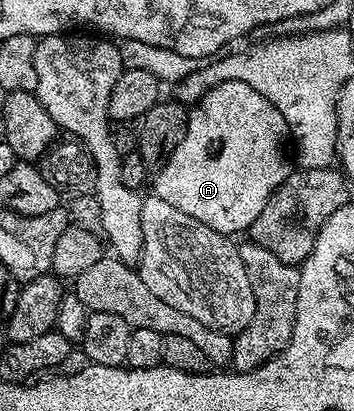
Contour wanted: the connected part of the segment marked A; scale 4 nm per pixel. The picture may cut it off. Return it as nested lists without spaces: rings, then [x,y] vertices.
[[[244,81],[212,85],[190,110],[181,143],[154,174],[153,193],[205,227],[236,235],[250,230],[253,219],[287,178],[287,157],[289,161],[287,124],[261,91],[253,91]]]

